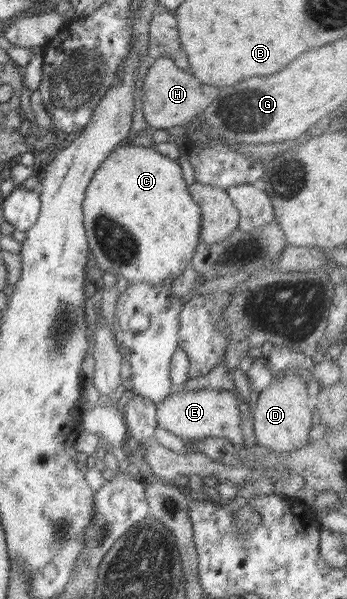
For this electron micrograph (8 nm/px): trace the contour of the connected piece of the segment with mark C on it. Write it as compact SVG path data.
M128 141L114 148L99 166L86 188L83 218L90 250L99 268L129 283L157 284L176 278L192 262L200 240L202 215L188 191L181 167L156 152L153 146L135 146Z

